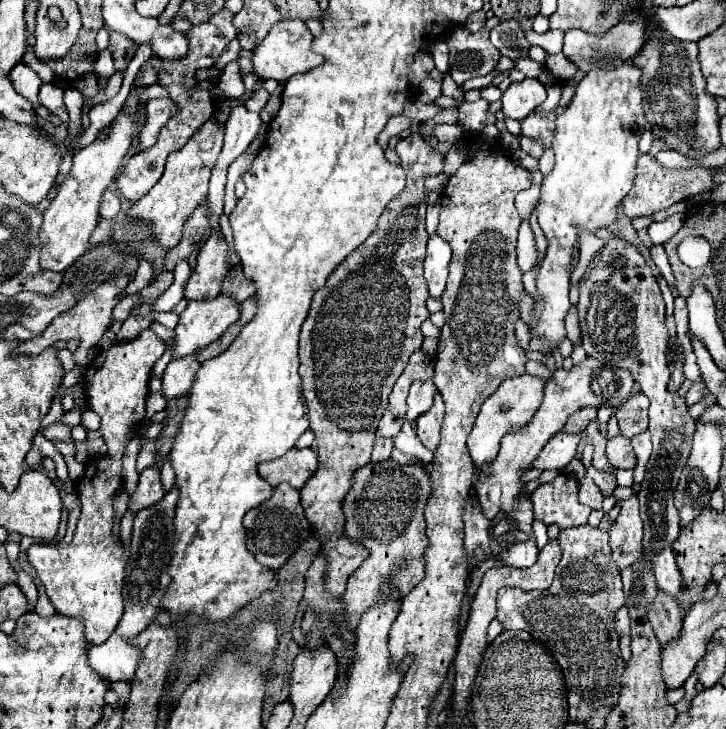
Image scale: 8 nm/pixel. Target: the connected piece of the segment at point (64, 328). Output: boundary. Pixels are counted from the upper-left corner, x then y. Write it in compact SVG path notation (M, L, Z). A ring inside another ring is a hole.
M128 275L108 279L106 283L102 283L102 287L98 287L94 293L90 293L86 299L82 299L82 303L78 303L78 307L72 307L70 311L66 311L66 315L60 315L58 319L54 319L54 323L50 323L48 331L44 331L42 337L30 339L30 341L26 341L26 343L20 343L16 351L18 351L18 353L26 353L26 355L28 355L28 353L30 353L30 355L40 355L46 347L54 345L56 341L78 339L78 341L80 341L79 348L73 354L73 358L78 366L82 368L86 367L89 362L88 353L86 353L86 351L88 351L90 347L94 347L94 345L102 339L104 331L110 327L110 323L112 323L112 309L120 303L122 293L124 293L128 281L130 281Z

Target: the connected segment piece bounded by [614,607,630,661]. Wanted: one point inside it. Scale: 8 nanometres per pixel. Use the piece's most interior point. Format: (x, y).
(621, 616)

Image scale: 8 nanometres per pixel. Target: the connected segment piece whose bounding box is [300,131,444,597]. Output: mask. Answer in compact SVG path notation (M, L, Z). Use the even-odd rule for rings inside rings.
M416 131L400 139L396 153L408 177L402 195L386 205L378 231L358 251L350 253L314 295L300 333L302 393L310 415L310 429L316 435L312 449L318 453L318 471L300 489L300 497L308 521L322 537L322 553L328 559L326 589L334 597L342 597L346 579L368 557L362 545L344 537L342 499L350 489L354 469L370 463L374 433L388 407L388 395L402 375L408 357L420 349L424 339L420 323L430 317L426 309L428 285L422 277L428 241L424 229L424 181L428 175L442 173L444 155L422 141Z

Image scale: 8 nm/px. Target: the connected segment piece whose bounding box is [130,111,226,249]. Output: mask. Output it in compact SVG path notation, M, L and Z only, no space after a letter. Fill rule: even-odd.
M216 111L212 119L208 119L198 129L194 139L190 139L180 151L172 153L166 161L166 171L160 177L160 181L152 187L150 193L138 199L130 209L132 217L152 223L158 243L166 249L172 249L182 239L182 229L184 229L186 219L208 195L208 181L210 181L212 169L216 167L216 159L222 151L222 145L224 145L224 119L226 117L220 115L220 111Z

